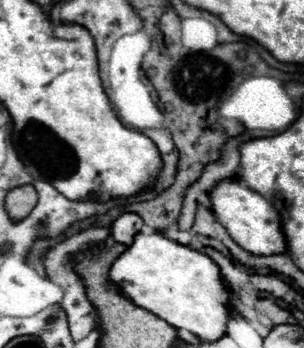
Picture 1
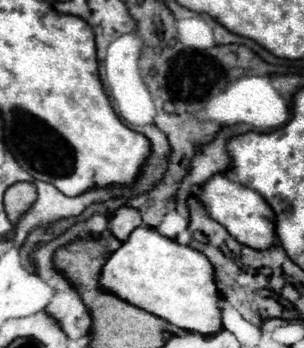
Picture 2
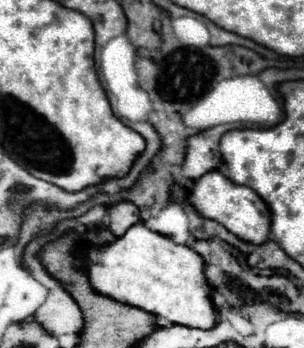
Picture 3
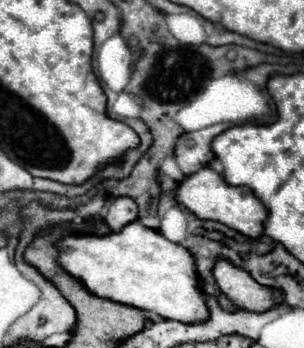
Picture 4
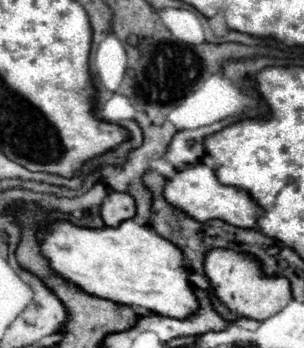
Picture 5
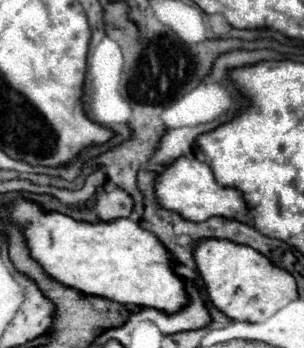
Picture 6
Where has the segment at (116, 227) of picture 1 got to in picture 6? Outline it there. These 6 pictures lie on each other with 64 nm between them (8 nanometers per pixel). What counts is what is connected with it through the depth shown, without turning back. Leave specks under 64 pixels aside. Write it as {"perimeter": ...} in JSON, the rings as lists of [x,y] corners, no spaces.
{"perimeter":[[[100,186],[96,190],[96,214],[100,220],[126,218],[132,212],[132,198],[118,186]]]}

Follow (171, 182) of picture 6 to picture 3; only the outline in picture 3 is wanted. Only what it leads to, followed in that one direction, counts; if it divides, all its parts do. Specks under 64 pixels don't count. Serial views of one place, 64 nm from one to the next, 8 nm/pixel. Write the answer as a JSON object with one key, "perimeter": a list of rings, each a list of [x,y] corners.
{"perimeter":[[[218,170],[206,172],[194,180],[194,186],[190,188],[190,194],[188,194],[188,202],[194,206],[194,210],[200,216],[220,222],[230,232],[236,232],[236,236],[240,236],[242,240],[248,240],[252,244],[262,244],[264,240],[268,240],[270,212],[268,212],[268,206],[264,204],[264,200],[260,200],[260,196],[256,196],[256,192],[252,192],[252,188],[232,184],[232,180],[228,180]]]}

